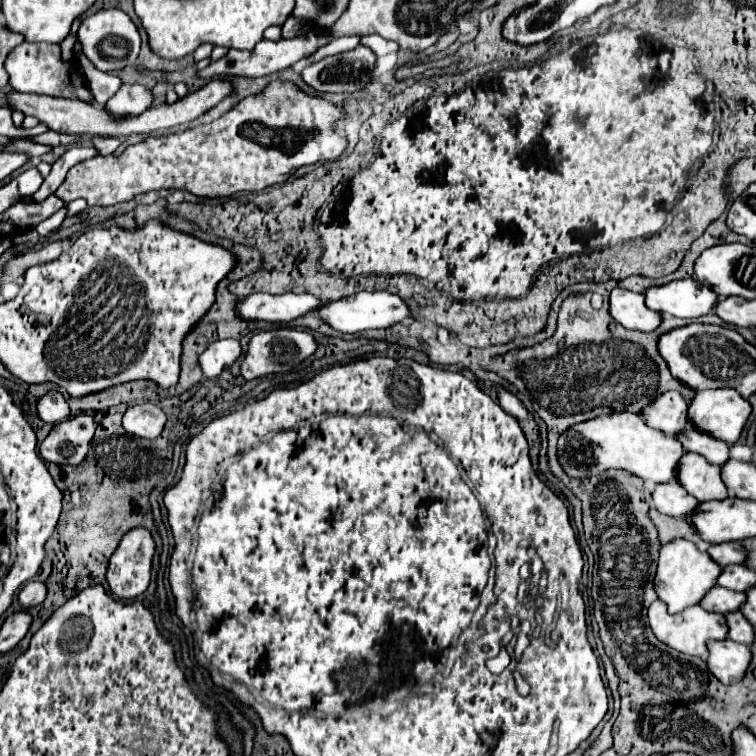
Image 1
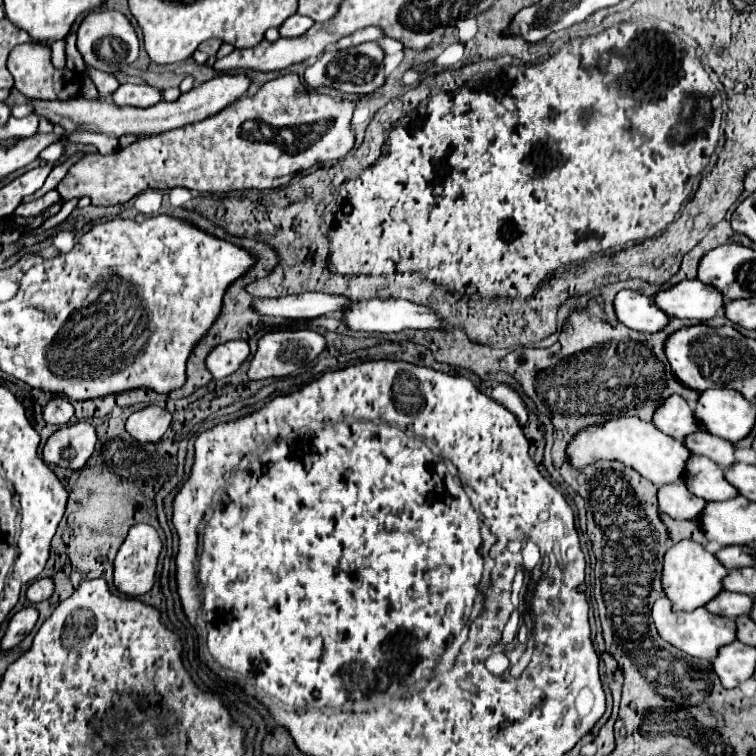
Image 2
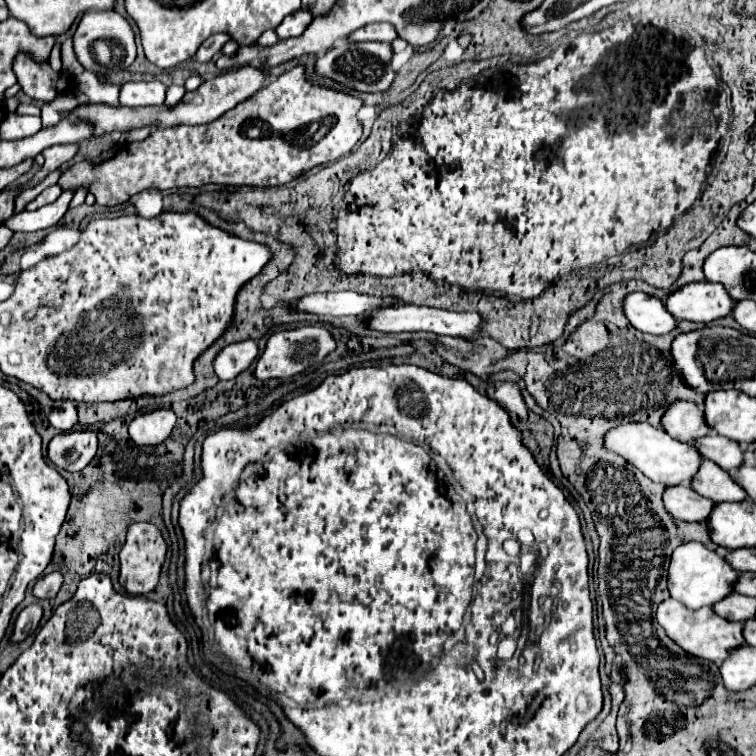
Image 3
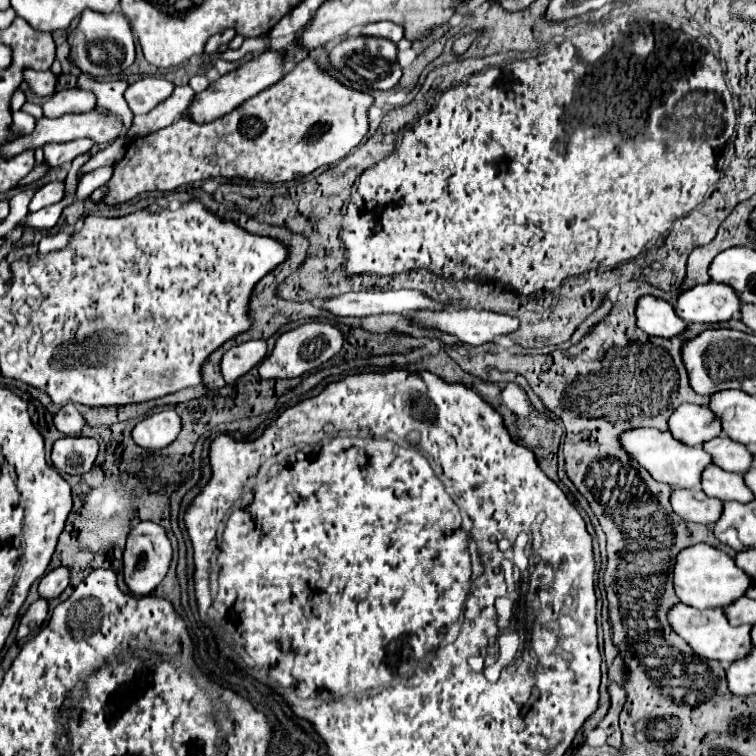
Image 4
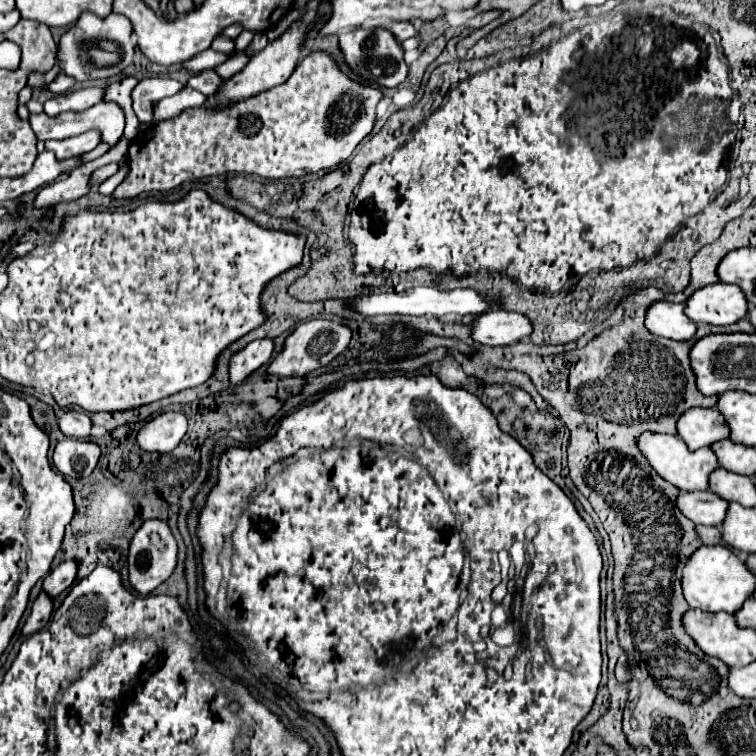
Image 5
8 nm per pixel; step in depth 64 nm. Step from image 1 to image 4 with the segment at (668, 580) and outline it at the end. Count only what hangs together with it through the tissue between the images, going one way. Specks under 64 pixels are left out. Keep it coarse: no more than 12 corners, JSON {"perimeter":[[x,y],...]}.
{"perimeter":[[708,544],[680,550],[680,602],[732,604],[750,586],[734,560]]}

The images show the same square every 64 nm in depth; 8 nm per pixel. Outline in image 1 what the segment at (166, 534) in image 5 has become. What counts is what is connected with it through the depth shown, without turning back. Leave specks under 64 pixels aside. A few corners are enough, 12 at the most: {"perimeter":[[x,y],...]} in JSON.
{"perimeter":[[126,532],[110,556],[106,580],[120,600],[150,584],[154,540]]}

